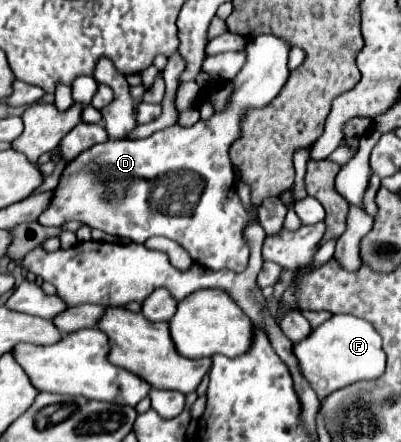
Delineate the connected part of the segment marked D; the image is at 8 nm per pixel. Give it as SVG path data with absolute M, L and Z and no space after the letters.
M257 36L247 44L247 62L239 74L231 80L233 92L223 110L215 112L209 120L199 120L197 124L183 128L179 124L159 130L143 140L107 140L95 144L67 162L61 172L59 184L53 188L53 198L49 208L39 216L43 226L61 226L65 222L77 220L91 228L103 230L117 238L129 238L131 242L143 244L151 236L165 236L179 242L193 262L211 270L231 270L243 272L249 262L249 246L243 240L243 228L249 220L235 192L235 174L229 160L229 148L241 136L243 116L253 108L263 108L281 92L289 78L287 56L289 44L275 36Z

